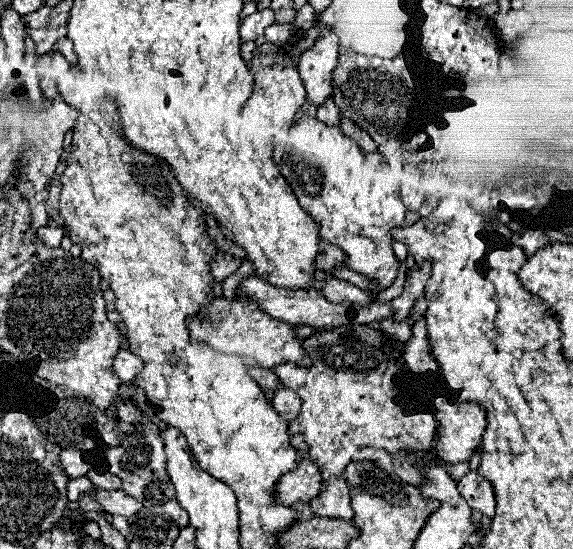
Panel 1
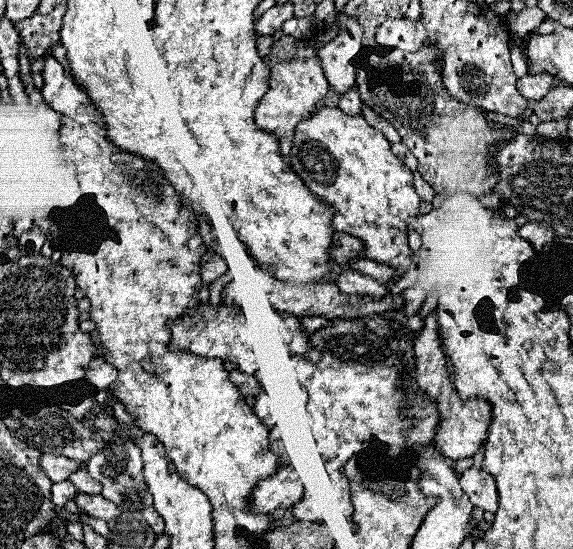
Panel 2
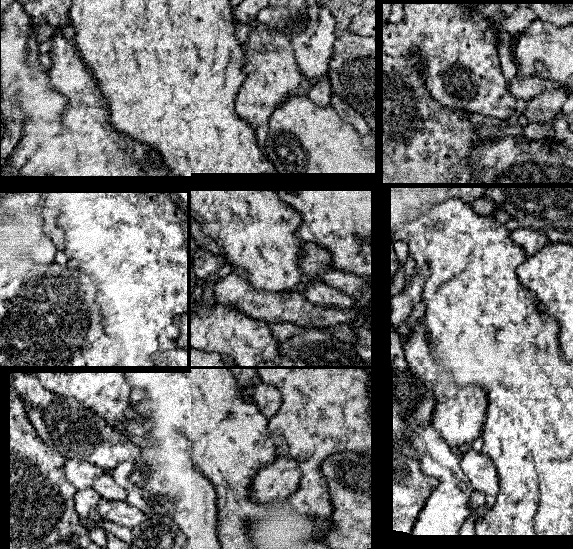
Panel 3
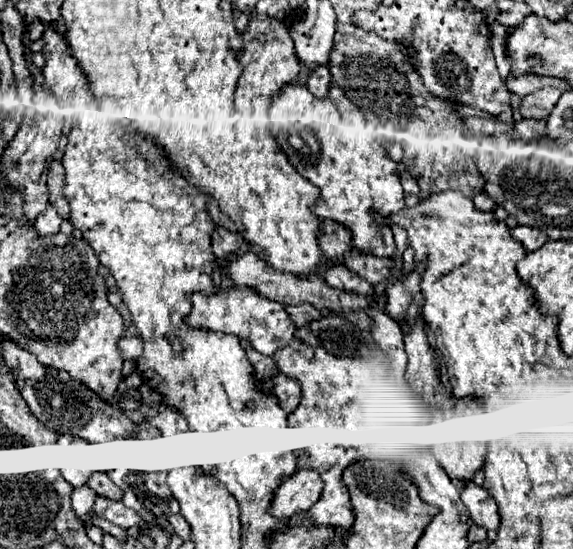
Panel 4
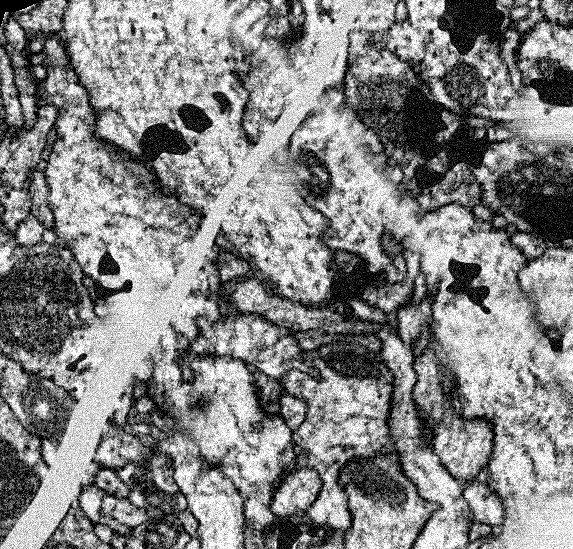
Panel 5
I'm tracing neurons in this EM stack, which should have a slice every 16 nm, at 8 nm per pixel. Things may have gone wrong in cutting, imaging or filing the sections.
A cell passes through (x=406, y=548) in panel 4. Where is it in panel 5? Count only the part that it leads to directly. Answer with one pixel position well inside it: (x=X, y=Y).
(x=388, y=515)

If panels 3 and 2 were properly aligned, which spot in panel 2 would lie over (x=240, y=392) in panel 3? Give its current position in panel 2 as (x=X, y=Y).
(x=240, y=403)

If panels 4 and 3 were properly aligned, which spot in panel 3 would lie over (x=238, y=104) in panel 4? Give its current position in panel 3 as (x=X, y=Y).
(x=239, y=110)

